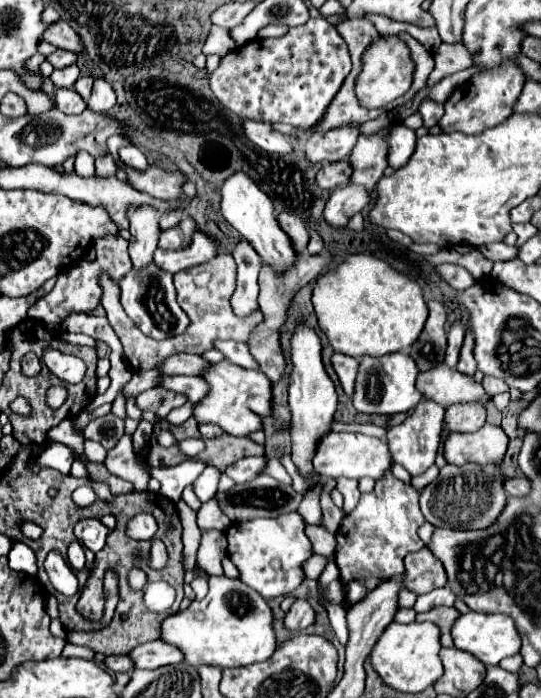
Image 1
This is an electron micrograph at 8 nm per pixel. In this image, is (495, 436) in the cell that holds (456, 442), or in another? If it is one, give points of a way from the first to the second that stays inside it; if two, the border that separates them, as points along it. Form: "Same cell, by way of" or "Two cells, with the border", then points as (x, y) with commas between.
Same cell, by way of (476, 444)

